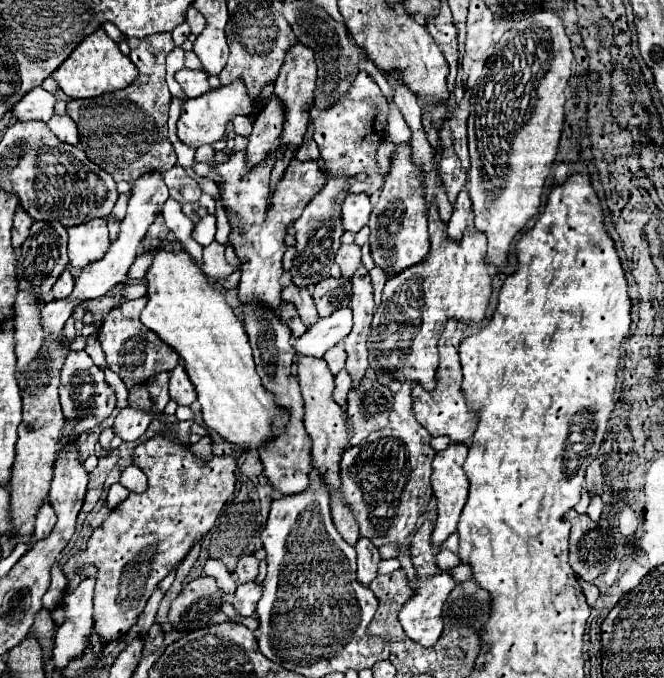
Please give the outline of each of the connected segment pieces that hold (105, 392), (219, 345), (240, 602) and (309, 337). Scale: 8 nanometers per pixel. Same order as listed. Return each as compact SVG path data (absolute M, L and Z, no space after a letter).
M71 351L65 359L65 365L61 369L61 385L59 385L59 397L61 397L61 409L67 425L61 429L61 441L59 445L65 447L69 441L79 441L91 435L103 419L107 419L115 409L115 393L105 383L103 371L91 361L91 357L85 351Z
M159 241L159 245L153 249L153 263L147 269L145 279L147 279L149 301L141 311L141 323L147 329L155 331L157 337L163 343L167 343L171 349L175 349L183 359L183 367L197 391L197 401L201 403L201 415L205 425L217 431L223 439L227 439L239 449L247 449L247 447L257 449L261 443L269 441L269 437L283 431L287 415L285 411L275 407L273 397L267 395L265 387L261 387L261 379L255 371L243 321L235 315L233 307L225 301L225 295L219 291L219 287L209 283L201 265L197 265L185 249L173 251L173 245L169 241Z
M245 583L239 585L235 591L235 597L231 599L231 605L235 607L235 611L243 617L253 617L255 615L255 605L257 599L261 597L261 585L257 583Z
M349 307L337 309L329 319L319 319L315 327L309 327L305 335L295 339L293 347L297 355L305 357L323 357L333 345L341 343L345 335L349 335L349 327L353 325L353 315Z

